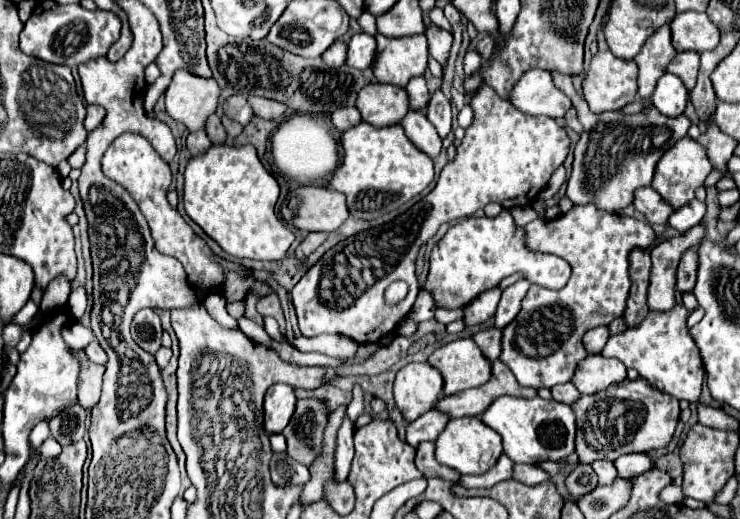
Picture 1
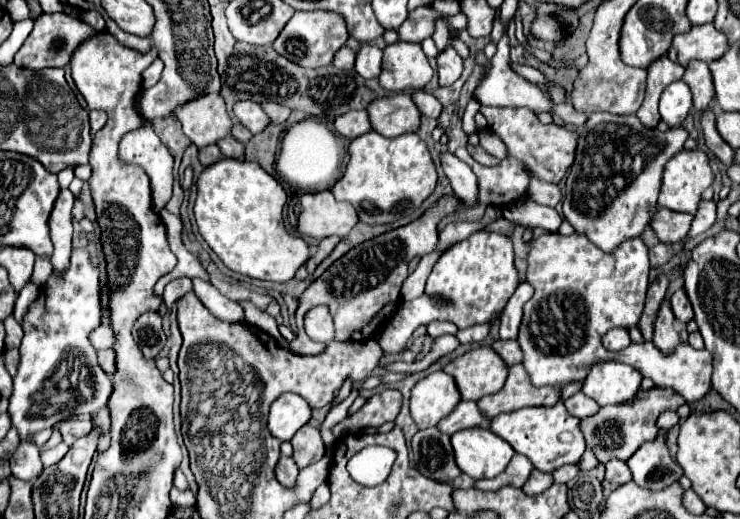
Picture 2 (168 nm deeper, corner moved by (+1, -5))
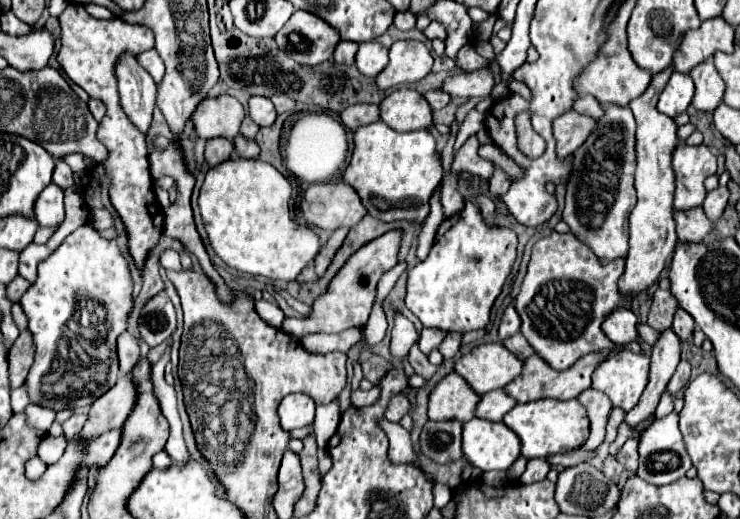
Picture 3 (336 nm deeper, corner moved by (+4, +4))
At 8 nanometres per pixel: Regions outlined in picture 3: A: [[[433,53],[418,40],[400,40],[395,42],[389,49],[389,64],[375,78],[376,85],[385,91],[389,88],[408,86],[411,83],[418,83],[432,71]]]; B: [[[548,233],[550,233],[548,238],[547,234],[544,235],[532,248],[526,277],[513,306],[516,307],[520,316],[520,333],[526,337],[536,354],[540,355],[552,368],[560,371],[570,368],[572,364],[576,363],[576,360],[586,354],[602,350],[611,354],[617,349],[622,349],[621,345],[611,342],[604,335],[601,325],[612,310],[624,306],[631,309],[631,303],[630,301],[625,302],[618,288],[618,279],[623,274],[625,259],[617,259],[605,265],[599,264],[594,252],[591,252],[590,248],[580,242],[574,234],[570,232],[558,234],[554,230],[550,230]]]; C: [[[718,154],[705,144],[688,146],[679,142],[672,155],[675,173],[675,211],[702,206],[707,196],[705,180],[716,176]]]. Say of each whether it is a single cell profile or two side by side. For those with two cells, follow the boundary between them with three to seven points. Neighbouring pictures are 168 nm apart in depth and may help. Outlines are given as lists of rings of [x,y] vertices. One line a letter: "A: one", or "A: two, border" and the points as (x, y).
A: one
B: one
C: one

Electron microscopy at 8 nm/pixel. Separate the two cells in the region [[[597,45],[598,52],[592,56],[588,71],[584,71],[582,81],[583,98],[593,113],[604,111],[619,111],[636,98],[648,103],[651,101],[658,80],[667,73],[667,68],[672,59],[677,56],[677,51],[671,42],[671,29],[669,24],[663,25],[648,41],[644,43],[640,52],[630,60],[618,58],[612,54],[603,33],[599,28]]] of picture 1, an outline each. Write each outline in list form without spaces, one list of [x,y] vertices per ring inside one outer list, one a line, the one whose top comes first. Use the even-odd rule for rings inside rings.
[[[669,24],[663,25],[634,57],[638,65],[638,98],[646,103],[651,101],[658,80],[667,73],[667,68],[677,51],[671,42]]]
[[[603,27],[599,28],[597,45],[598,52],[592,56],[588,71],[584,71],[582,81],[583,98],[586,99],[588,107],[593,113],[603,113],[604,111],[619,111],[627,104],[638,98],[638,65],[634,59],[624,60],[612,54],[603,33]]]

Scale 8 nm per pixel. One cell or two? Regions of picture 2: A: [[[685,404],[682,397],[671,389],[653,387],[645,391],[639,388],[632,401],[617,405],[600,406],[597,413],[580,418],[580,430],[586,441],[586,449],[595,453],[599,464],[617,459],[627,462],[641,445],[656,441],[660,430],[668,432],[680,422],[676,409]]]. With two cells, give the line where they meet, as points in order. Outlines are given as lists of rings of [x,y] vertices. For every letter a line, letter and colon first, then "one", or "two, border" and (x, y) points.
A: two, border (675, 410), (665, 410), (657, 418), (656, 426), (659, 430)

